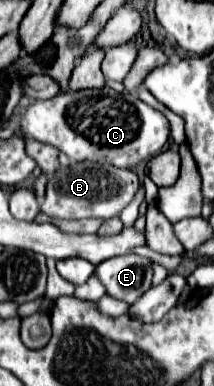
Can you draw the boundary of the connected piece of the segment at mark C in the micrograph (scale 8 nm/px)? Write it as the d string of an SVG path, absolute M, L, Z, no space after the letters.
M109 86L99 88L99 90L65 92L65 94L57 94L51 100L39 100L25 110L25 114L21 118L21 130L39 142L57 146L61 152L65 152L75 162L83 162L83 160L109 162L117 168L131 168L131 170L137 164L159 154L163 150L165 142L169 140L169 120L161 112L147 106L137 96L131 96L127 92L123 96Z

